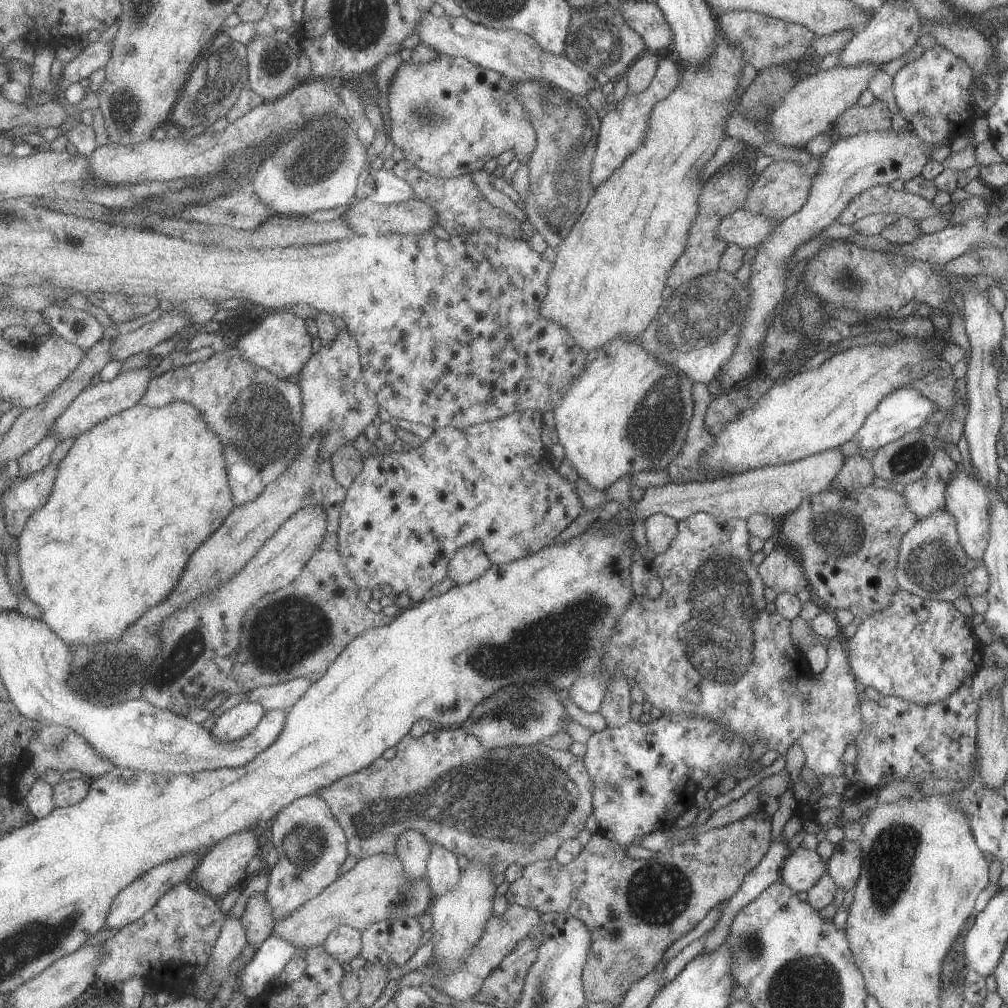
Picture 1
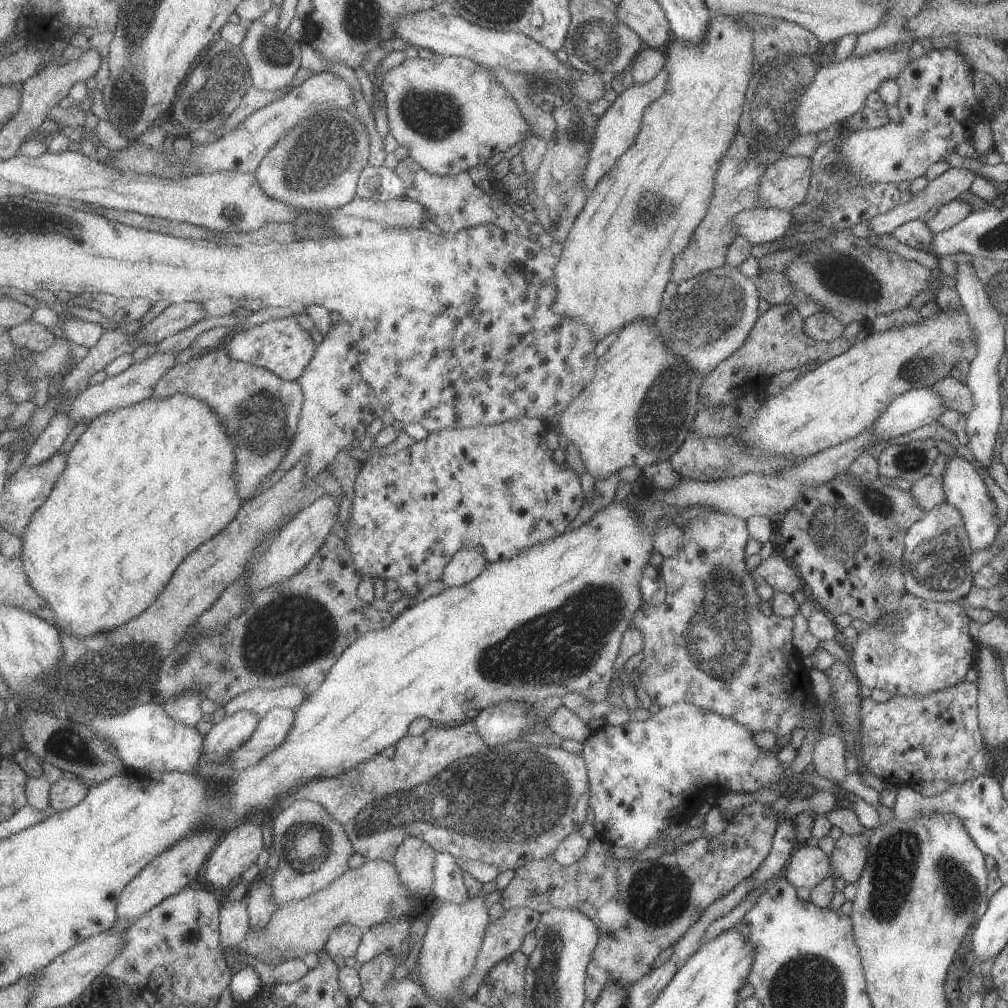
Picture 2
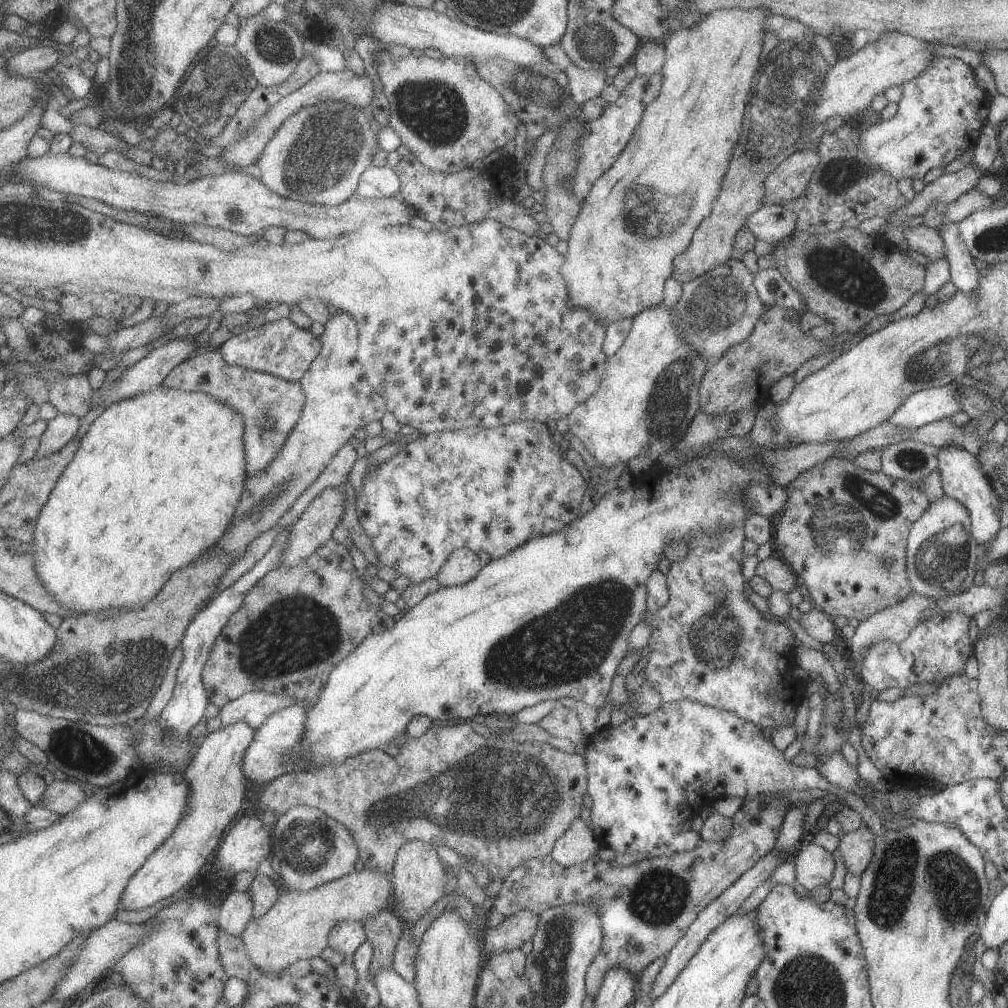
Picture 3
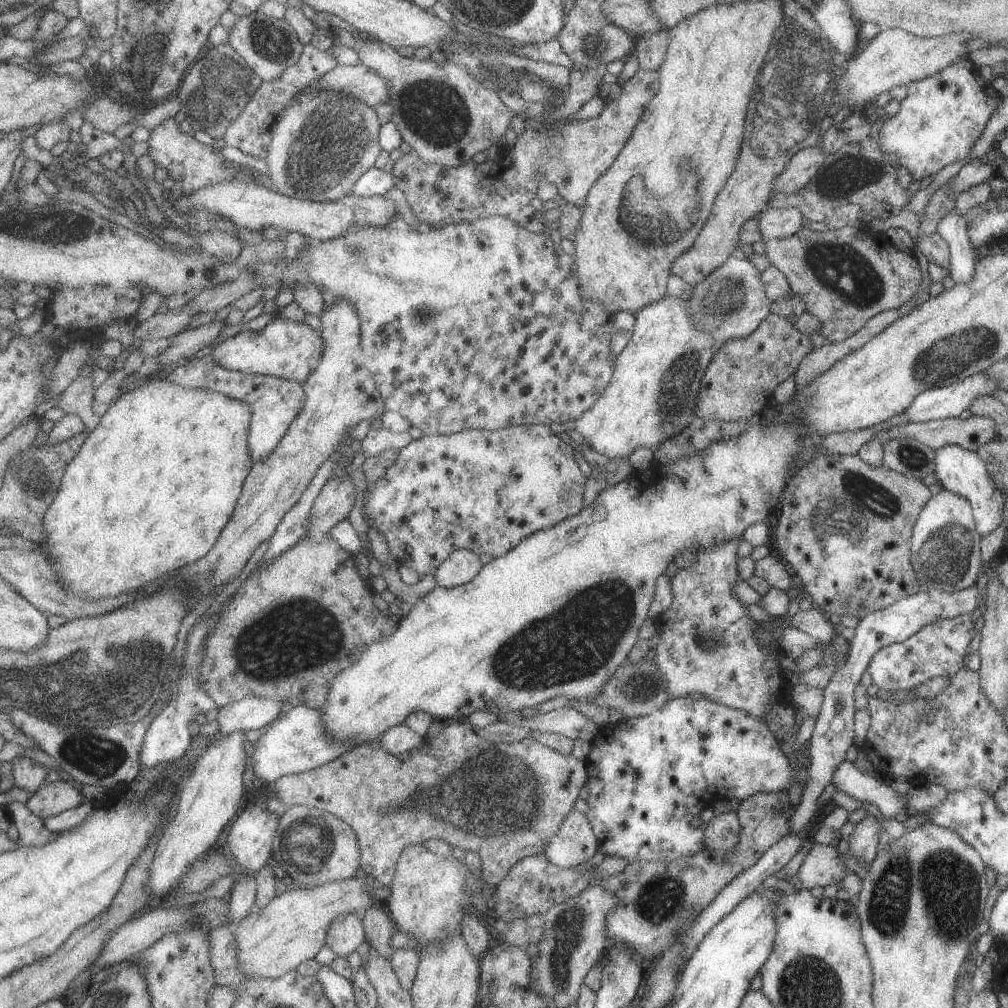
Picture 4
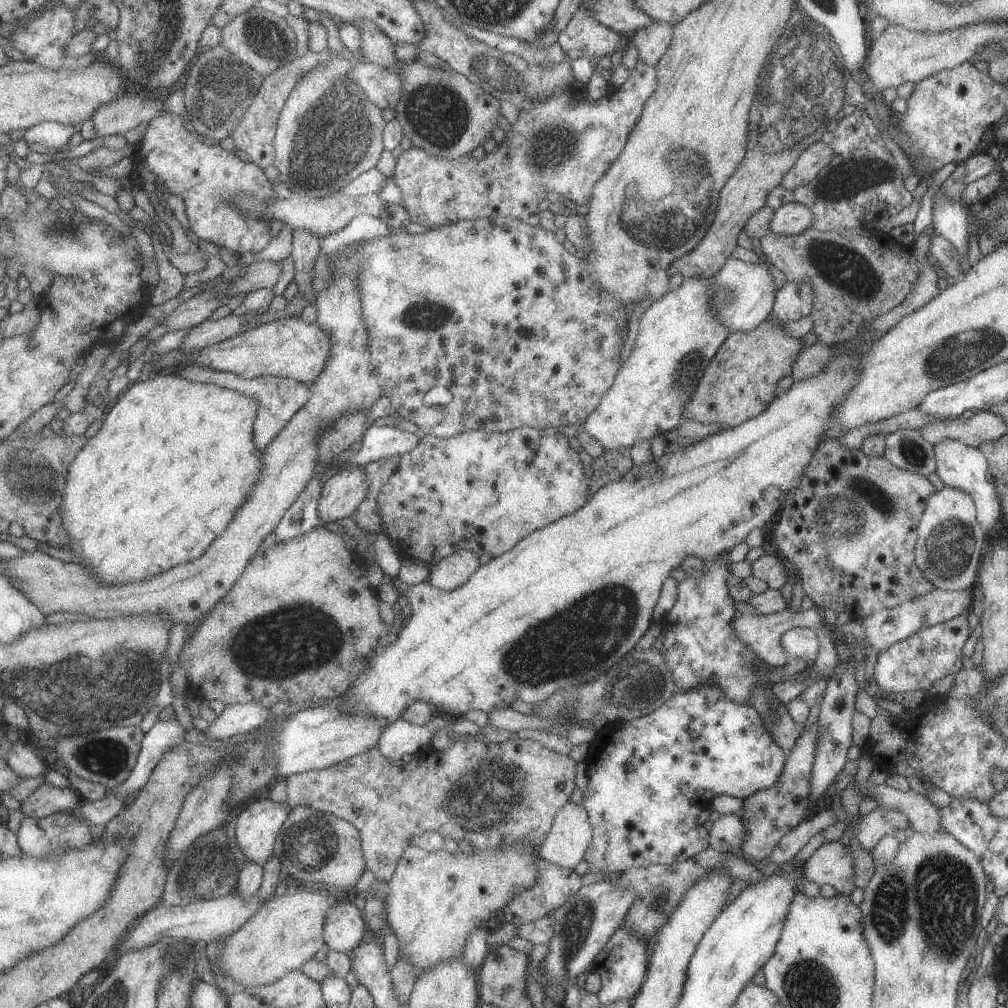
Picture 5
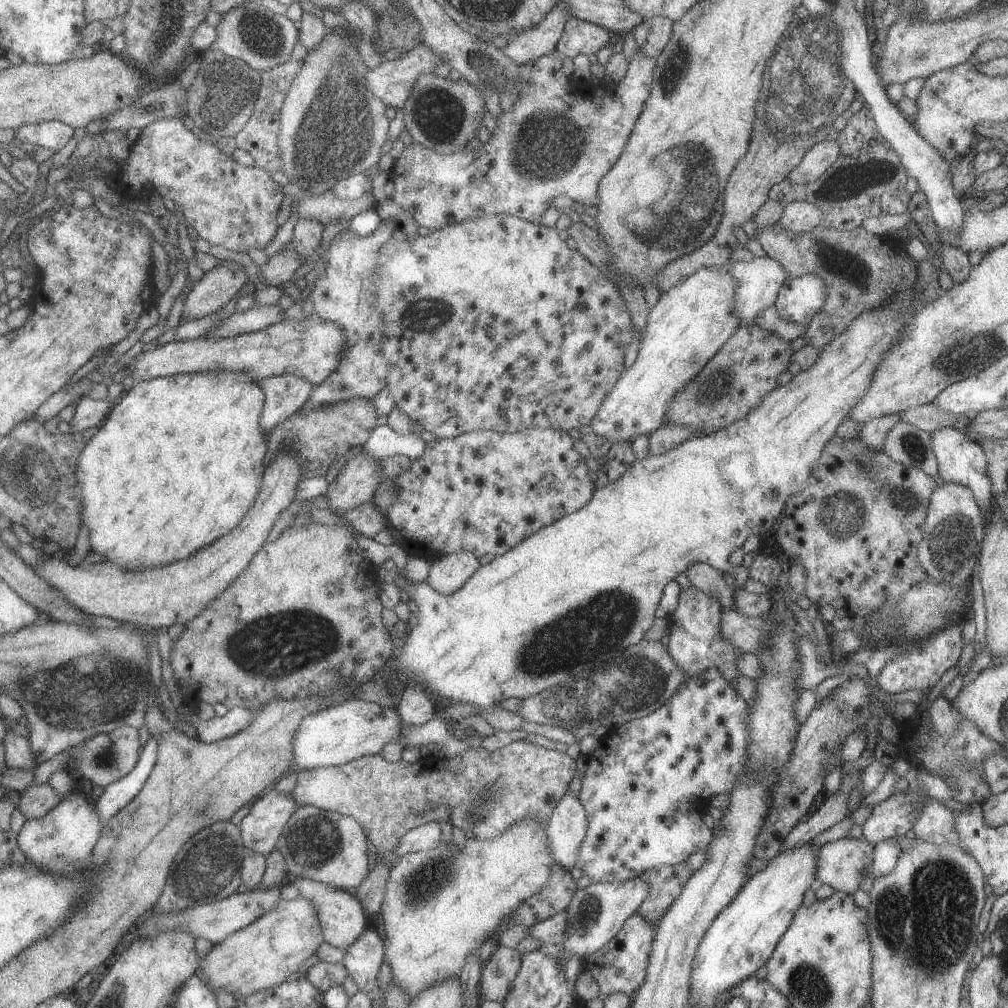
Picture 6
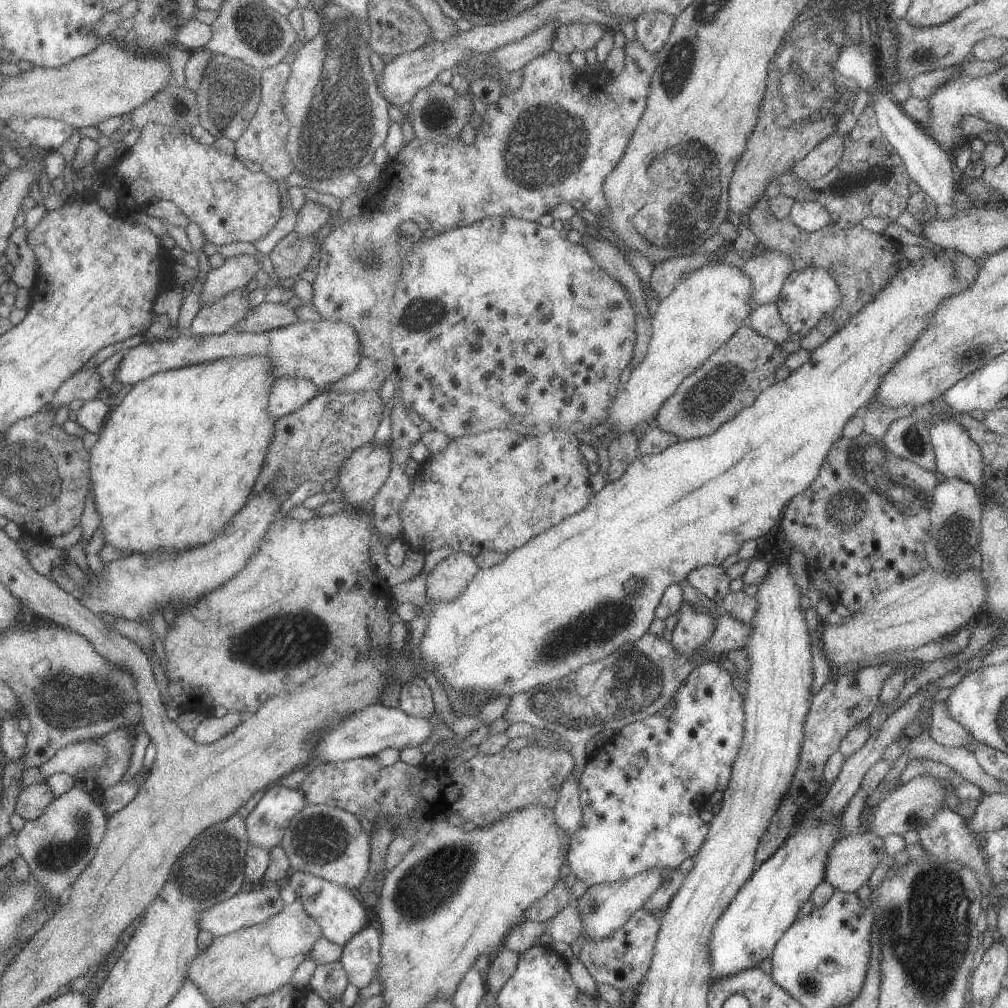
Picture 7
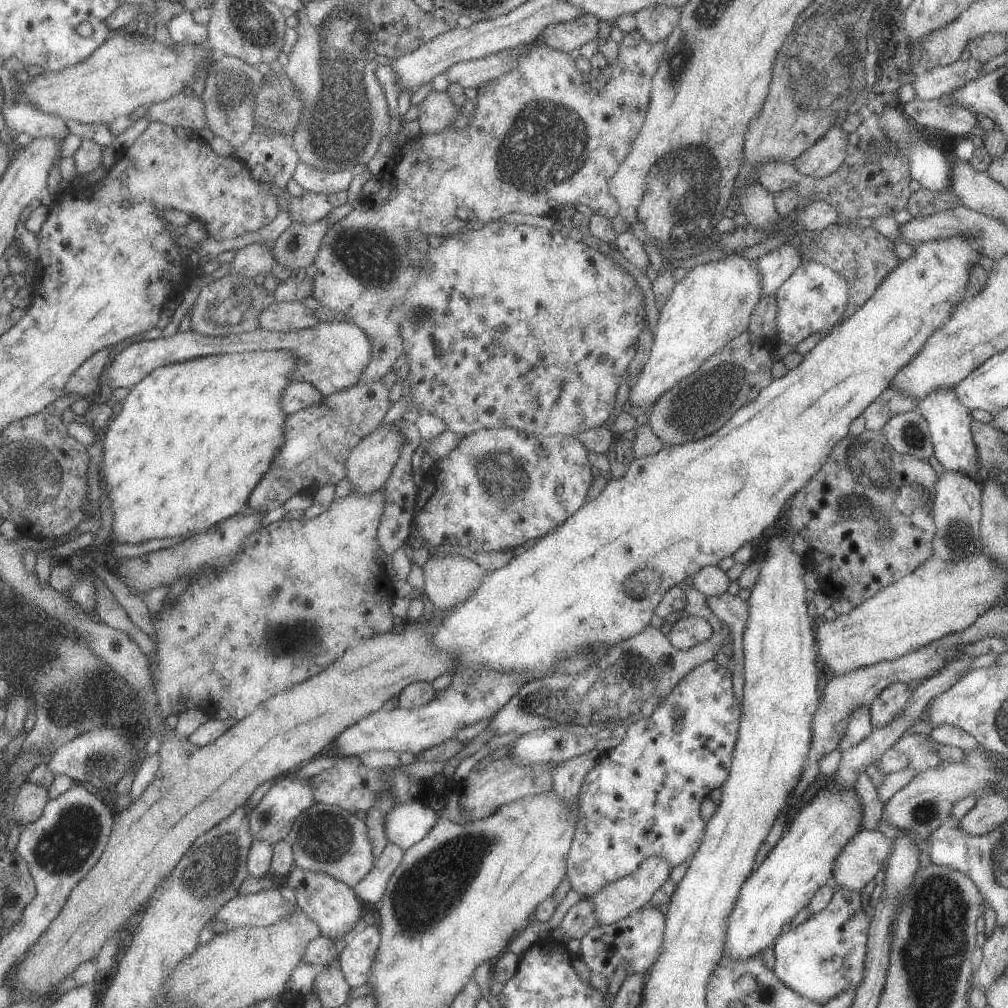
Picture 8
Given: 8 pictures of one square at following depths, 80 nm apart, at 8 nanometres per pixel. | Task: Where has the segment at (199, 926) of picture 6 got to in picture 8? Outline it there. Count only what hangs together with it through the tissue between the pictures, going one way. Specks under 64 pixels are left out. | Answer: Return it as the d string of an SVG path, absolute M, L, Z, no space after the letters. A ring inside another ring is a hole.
M278 888L234 896L218 908L210 923L219 921L228 930L237 927L268 927L291 915L297 906L281 897Z

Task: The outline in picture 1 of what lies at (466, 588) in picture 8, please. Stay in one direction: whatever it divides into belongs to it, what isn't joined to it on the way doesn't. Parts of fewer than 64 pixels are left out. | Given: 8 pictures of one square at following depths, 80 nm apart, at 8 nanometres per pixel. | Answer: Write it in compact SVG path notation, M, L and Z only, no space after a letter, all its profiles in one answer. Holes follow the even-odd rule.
M475 543L461 546L451 558L447 576L457 584L468 584L480 578L490 566L488 557Z

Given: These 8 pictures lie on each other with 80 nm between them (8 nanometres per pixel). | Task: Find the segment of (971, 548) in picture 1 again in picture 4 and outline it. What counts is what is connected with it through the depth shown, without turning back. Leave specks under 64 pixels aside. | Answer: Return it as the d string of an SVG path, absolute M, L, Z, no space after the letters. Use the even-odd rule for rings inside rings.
M945 445L934 449L934 463L934 473L940 488L953 491L971 505L975 530L982 537L996 530L1001 522L1004 499L995 488L993 479L986 471L985 463L976 451L970 451L957 445Z

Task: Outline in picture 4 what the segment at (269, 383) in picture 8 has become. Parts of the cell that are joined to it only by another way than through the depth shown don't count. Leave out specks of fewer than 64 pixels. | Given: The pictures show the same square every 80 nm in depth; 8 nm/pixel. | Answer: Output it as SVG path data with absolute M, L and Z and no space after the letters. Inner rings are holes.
M165 374L147 378L142 384L136 383L134 388L117 397L101 415L101 424L90 433L80 453L68 466L57 498L48 508L45 517L48 540L39 546L49 554L54 563L58 564L56 571L66 589L86 599L136 593L139 589L147 589L153 581L156 581L157 577L163 577L165 573L172 573L205 556L213 546L214 540L219 536L221 529L227 524L240 495L244 478L254 463L247 444L249 423L250 408L244 402L209 389L183 388L166 379Z

